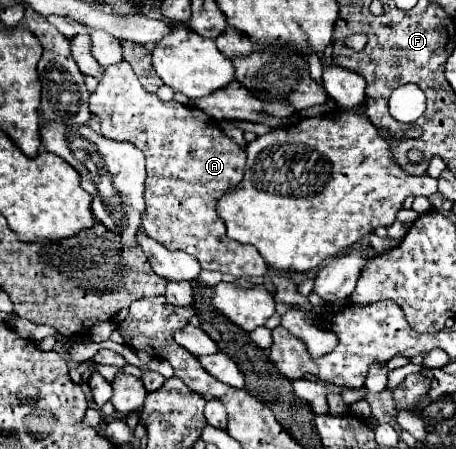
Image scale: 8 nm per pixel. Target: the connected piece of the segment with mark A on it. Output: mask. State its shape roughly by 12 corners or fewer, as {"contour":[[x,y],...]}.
{"contour":[[127,61],[89,97],[147,157],[143,229],[203,269],[261,277],[217,201],[245,149],[201,109],[161,101]]}

